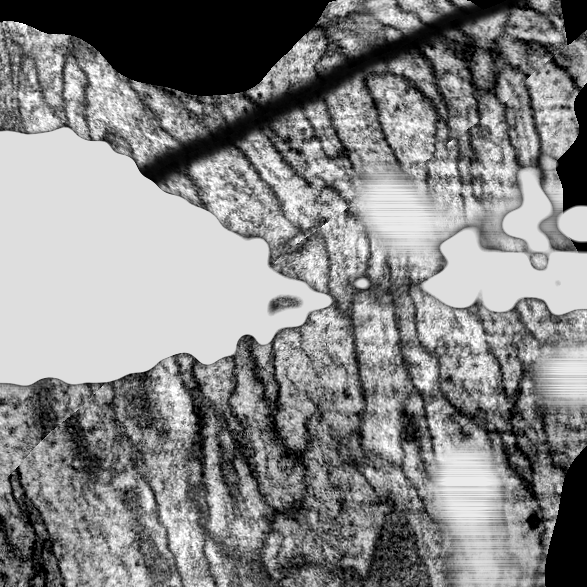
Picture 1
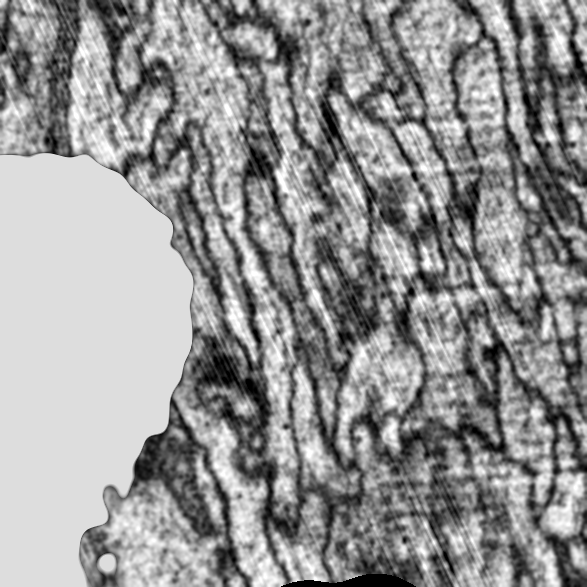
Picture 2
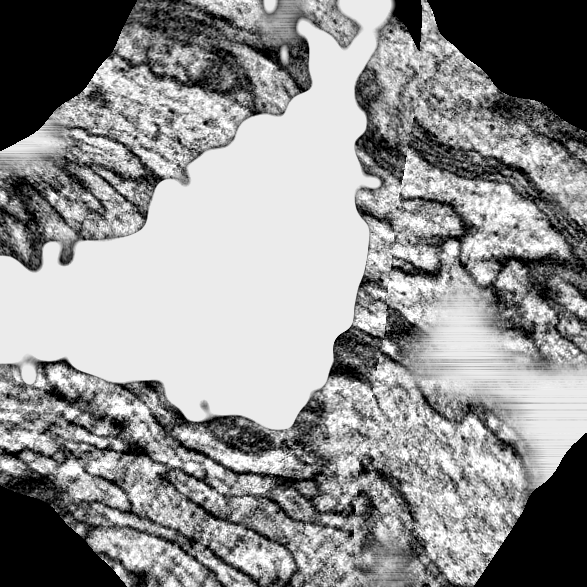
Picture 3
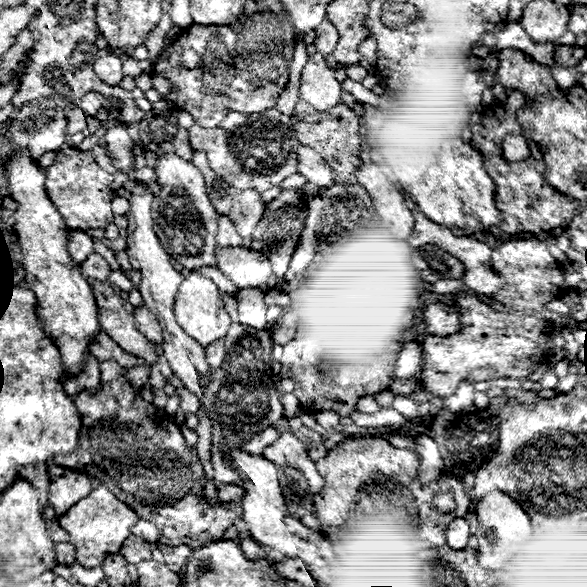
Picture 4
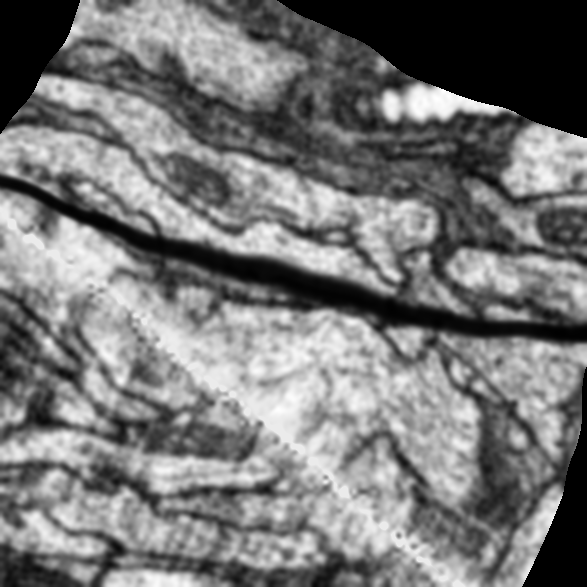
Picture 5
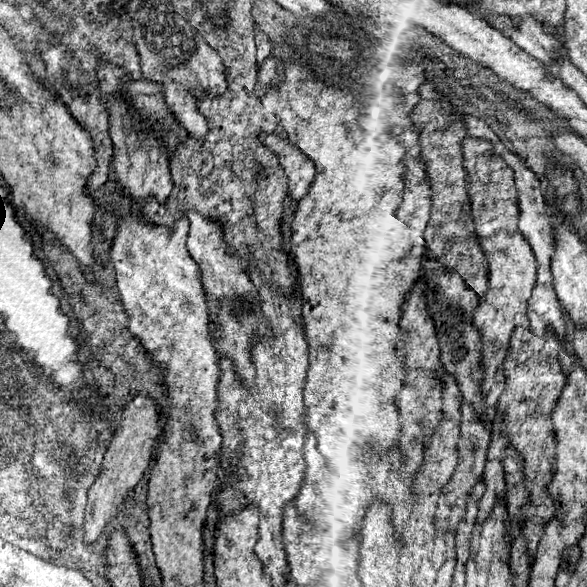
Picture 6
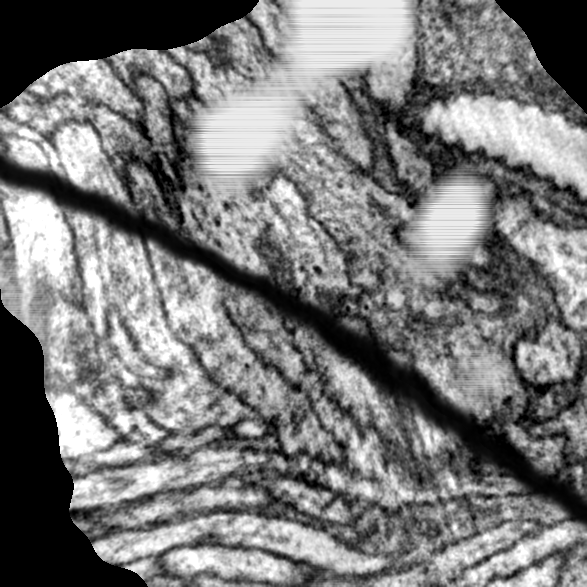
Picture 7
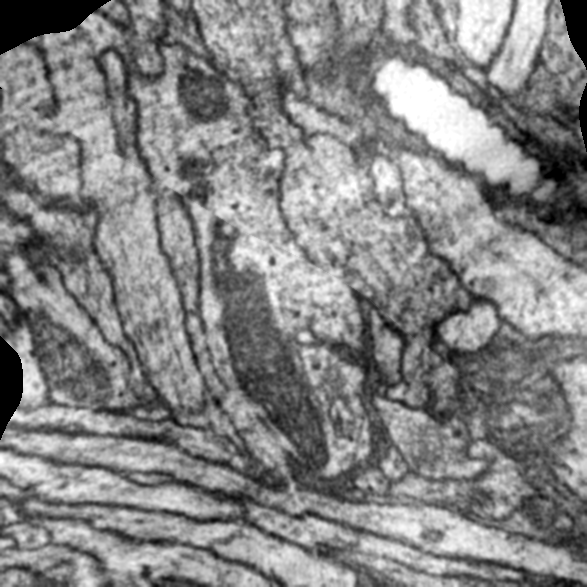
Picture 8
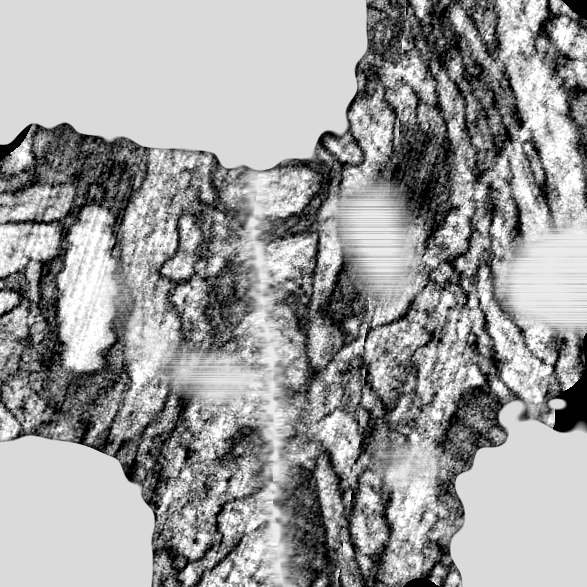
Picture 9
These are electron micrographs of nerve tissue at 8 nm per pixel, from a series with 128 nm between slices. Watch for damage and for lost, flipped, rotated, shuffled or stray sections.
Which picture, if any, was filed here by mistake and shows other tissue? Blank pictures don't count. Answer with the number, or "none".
4

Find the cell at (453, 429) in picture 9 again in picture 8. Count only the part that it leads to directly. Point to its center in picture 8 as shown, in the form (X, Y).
(81, 367)

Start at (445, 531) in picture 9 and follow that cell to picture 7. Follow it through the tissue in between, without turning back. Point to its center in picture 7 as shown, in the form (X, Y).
(67, 432)

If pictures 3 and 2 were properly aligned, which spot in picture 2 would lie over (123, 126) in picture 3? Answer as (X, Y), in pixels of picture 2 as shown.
(273, 510)

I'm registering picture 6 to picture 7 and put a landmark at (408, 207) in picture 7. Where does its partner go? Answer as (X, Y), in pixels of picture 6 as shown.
(182, 381)

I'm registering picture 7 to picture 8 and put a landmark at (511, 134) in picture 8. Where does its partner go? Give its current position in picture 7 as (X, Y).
(527, 103)

